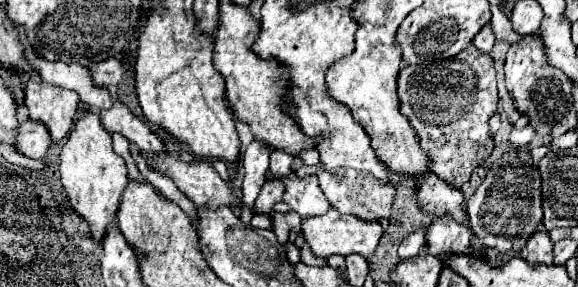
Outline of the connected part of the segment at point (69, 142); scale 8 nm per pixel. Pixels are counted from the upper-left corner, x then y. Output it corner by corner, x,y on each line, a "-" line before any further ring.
86,111
68,135
60,151
60,181
70,207
88,223
90,237
96,243
102,243
108,229
116,223
120,197
128,185
128,177
124,159
112,151
112,137
104,131
96,113

